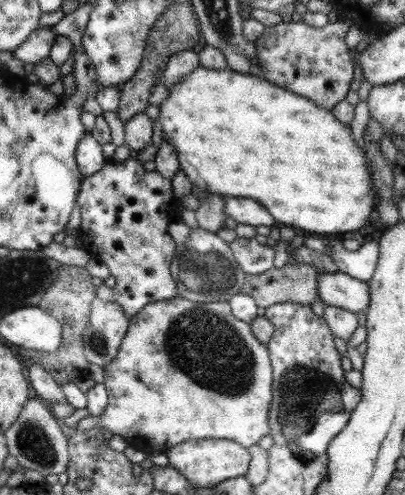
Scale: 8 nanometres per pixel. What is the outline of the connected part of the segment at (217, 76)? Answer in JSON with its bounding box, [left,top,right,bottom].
[157,66,375,234]

